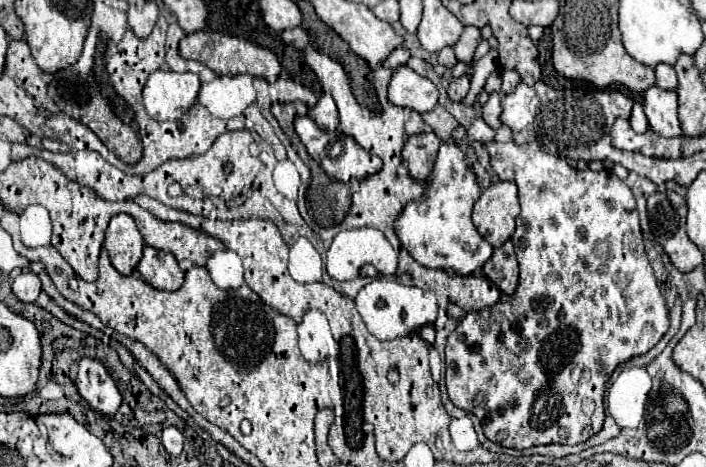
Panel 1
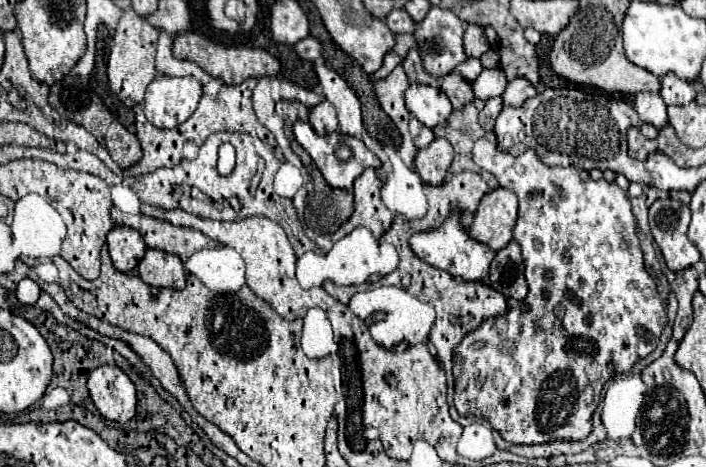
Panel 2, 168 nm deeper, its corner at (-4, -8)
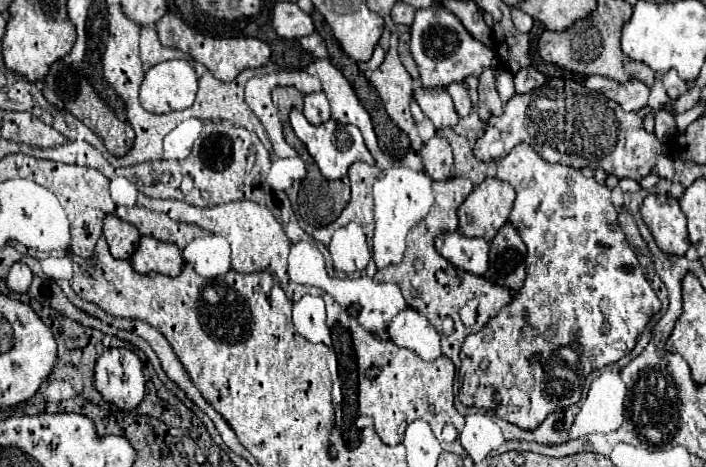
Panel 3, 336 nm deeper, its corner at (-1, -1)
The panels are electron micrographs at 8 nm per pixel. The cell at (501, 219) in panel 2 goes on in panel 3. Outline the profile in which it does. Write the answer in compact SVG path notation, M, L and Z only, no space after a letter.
M484 179L458 207L458 225L462 235L492 241L498 229L508 221L514 197L516 193L510 183Z

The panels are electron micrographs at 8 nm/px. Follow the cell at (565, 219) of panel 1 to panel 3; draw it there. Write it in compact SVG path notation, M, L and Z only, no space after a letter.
M526 143L516 145L498 161L498 179L516 189L510 223L528 247L528 277L510 305L492 317L482 331L466 337L460 351L462 387L458 397L464 405L486 409L520 429L536 429L550 413L578 403L588 373L616 363L634 349L650 317L660 311L660 299L626 243L606 185L586 179L580 169L546 163Z

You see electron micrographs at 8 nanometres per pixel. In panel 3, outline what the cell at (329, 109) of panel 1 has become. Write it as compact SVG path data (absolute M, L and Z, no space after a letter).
M322 91L308 93L304 97L304 115L312 125L320 125L330 119L330 103Z

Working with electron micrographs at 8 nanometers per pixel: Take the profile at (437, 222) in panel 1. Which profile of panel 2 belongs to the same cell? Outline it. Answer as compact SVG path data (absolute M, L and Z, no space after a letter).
M455 208L439 228L427 230L427 232L415 232L409 238L409 246L415 252L415 256L419 256L423 262L431 264L433 268L445 270L451 276L459 276L467 282L483 280L489 272L489 264L495 258L495 252L487 244L473 240L467 232L467 228L461 226L461 218L463 218L463 212L459 208Z

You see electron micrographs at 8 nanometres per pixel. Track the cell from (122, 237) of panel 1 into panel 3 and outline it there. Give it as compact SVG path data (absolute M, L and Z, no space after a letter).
M106 215L104 219L104 237L110 245L110 253L116 259L130 259L138 247L140 233L134 225L122 221L116 215Z

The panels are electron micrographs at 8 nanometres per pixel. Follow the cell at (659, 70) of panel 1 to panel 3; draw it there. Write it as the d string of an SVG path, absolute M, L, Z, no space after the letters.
M670 69L666 75L662 75L662 83L664 83L664 89L670 99L676 99L688 91L686 81L682 81L674 69Z

